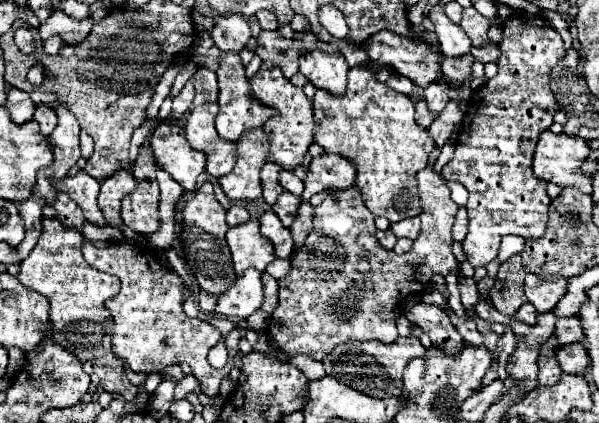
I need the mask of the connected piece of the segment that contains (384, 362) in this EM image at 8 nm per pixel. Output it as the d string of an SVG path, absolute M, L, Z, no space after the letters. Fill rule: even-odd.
M398 338L392 344L382 344L378 340L350 340L334 348L324 360L324 368L328 376L334 376L338 382L348 384L350 388L356 388L362 394L368 394L372 398L388 398L388 396L400 396L402 394L402 372L406 364L412 358L424 356L426 348L420 344L418 338Z

